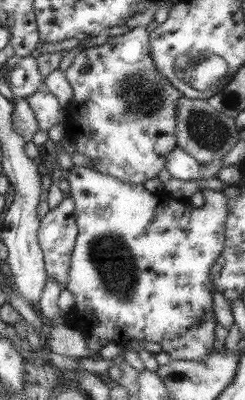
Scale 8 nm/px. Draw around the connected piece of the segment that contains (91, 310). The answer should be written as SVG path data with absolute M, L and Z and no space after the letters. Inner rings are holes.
M73 165L68 170L66 176L69 182L68 192L66 193L73 200L73 211L75 223L77 226L77 235L75 243L70 255L69 271L67 282L64 284L63 290L69 293L69 296L74 299L72 310L67 313L66 323L70 328L82 334L82 338L86 340L86 346L93 355L98 356L98 351L101 347L108 343L125 344L130 340L140 340L144 343L153 342L160 346L160 349L171 360L194 360L194 362L202 362L206 355L214 350L214 327L216 326L216 318L212 309L212 293L213 286L209 275L210 268L213 267L214 261L222 252L225 232L224 225L227 217L227 202L229 201L222 195L221 191L213 189L202 190L204 202L201 207L194 207L187 200L186 204L178 202L178 199L172 200L168 198L168 194L163 190L157 193L151 193L144 189L142 184L130 184L129 182L120 182L107 174L100 174L90 167ZM178 276L189 277L189 282L186 284L178 284Z

